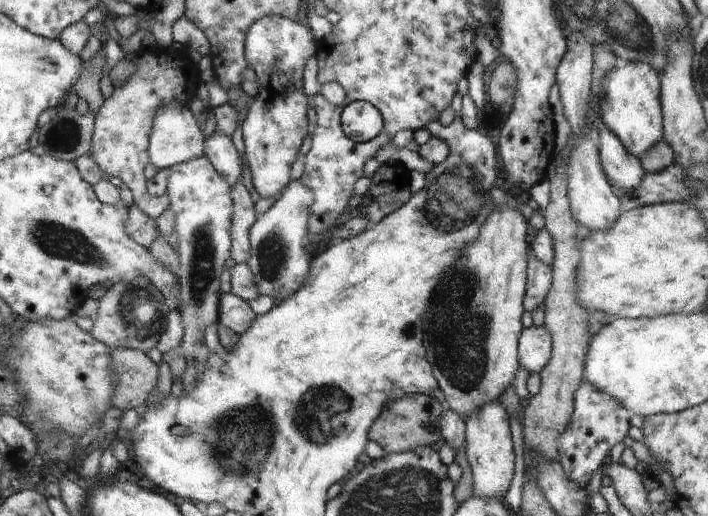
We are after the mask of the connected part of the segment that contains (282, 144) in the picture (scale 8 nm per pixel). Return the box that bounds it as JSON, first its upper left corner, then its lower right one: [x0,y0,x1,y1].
[242,15,317,198]

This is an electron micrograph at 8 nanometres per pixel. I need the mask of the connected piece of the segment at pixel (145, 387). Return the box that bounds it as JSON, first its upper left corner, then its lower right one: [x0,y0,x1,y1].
[112,348,160,411]

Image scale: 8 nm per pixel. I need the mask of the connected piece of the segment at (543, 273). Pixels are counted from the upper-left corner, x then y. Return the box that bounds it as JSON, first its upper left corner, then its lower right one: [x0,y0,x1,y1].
[523,254,553,312]

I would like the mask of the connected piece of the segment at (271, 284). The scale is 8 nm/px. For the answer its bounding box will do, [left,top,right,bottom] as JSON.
[248,179,314,302]

